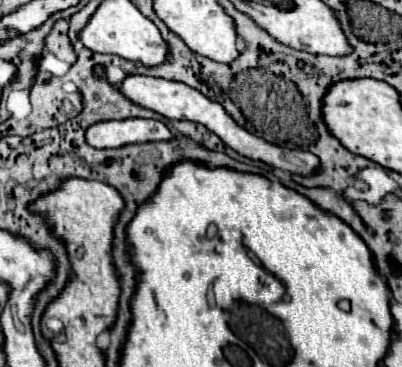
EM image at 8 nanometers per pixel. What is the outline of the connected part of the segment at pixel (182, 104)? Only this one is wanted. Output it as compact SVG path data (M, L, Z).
M127 76L123 78L119 84L119 90L135 104L155 110L161 116L169 118L169 120L191 120L191 122L199 122L203 126L207 126L211 132L215 132L229 148L233 148L237 154L251 158L251 160L261 160L273 168L291 172L291 174L299 174L299 176L311 176L319 170L319 158L315 158L315 154L305 152L305 150L287 150L281 146L275 146L255 134L251 134L249 130L245 130L243 126L239 126L227 112L225 108L203 96L199 90L183 84L183 82L173 82L173 80L163 80L163 78L151 78L151 76Z

